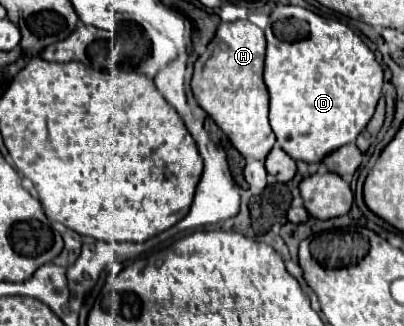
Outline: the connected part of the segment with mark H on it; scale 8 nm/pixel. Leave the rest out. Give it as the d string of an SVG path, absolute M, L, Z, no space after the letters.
M235 20L223 22L217 28L215 38L207 44L207 50L197 58L191 80L193 96L199 102L199 106L217 122L217 126L227 134L231 144L247 160L243 176L249 182L253 194L261 194L267 186L267 170L265 164L259 161L266 159L275 144L275 134L267 118L269 94L263 82L263 68L265 68L263 30L251 24L249 20Z

